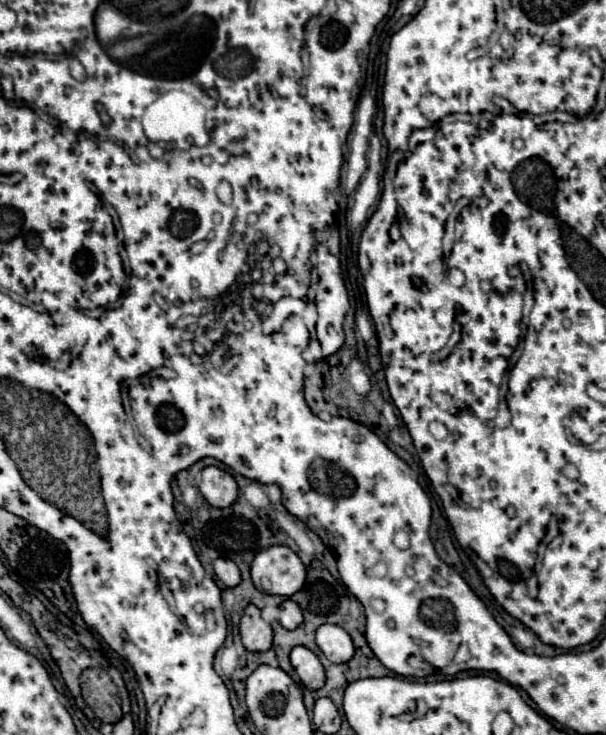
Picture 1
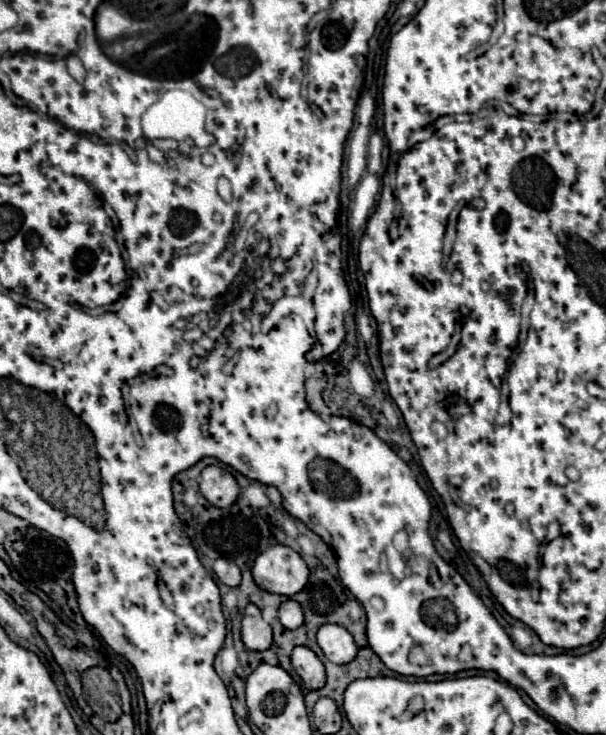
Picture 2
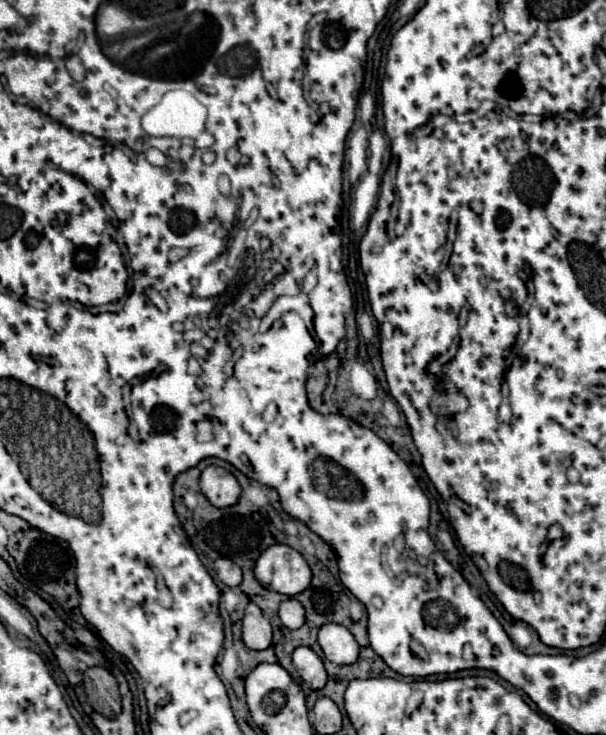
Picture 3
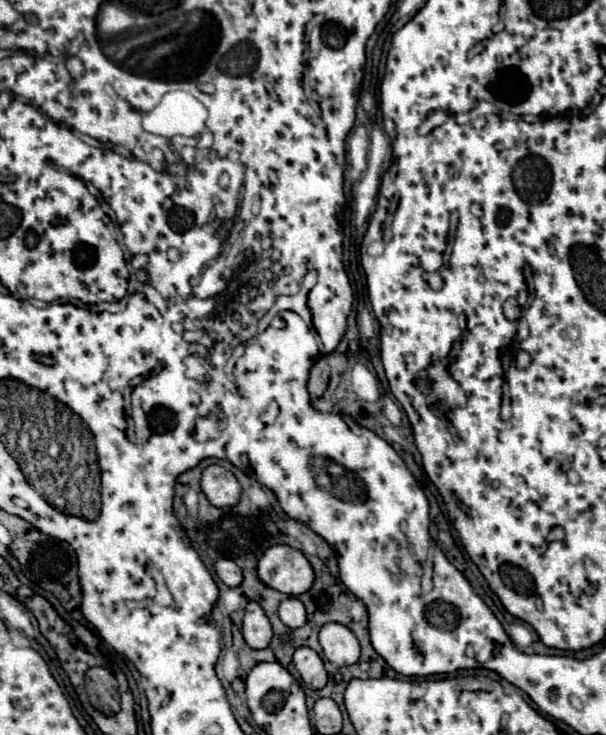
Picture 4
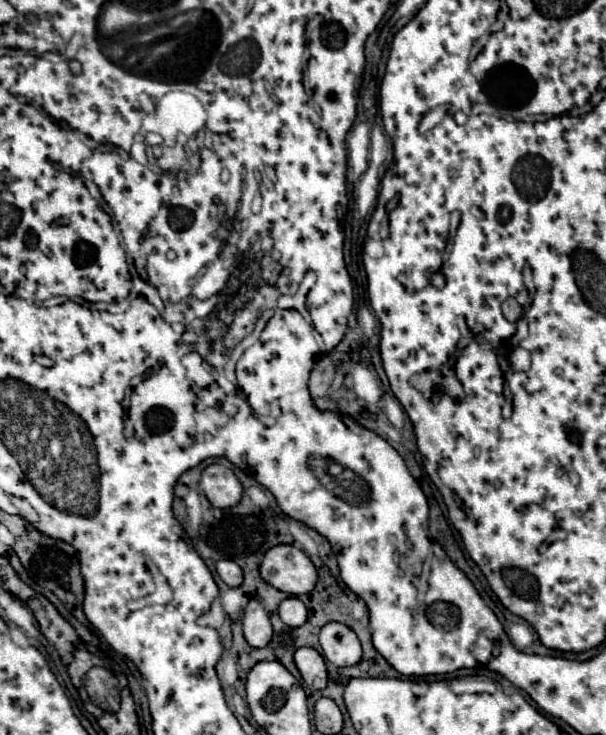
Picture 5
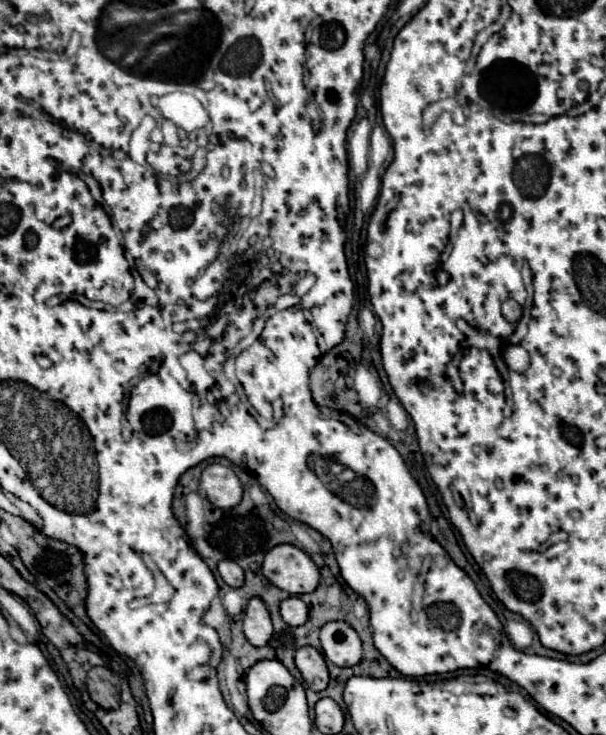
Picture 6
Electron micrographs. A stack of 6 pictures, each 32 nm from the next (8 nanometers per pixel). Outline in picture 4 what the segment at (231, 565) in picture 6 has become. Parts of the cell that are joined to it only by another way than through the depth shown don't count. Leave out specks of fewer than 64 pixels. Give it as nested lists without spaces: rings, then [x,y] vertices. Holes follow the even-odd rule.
[[[222,558],[222,560],[218,560],[218,562],[214,564],[214,568],[216,568],[218,578],[220,578],[226,586],[240,586],[240,582],[242,582],[242,570],[240,570],[232,560]]]

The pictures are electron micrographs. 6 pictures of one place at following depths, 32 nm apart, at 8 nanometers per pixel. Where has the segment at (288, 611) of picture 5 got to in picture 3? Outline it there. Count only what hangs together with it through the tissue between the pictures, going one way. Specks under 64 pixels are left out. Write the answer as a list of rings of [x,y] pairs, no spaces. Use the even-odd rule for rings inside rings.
[[[288,598],[280,604],[278,616],[286,628],[300,628],[304,624],[304,606],[296,598]]]

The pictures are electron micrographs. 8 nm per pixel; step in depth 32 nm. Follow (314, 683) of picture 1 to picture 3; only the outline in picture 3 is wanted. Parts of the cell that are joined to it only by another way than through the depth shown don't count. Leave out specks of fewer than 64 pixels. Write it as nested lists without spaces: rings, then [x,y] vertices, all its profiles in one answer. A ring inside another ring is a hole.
[[[306,646],[296,648],[294,654],[292,654],[292,662],[294,662],[300,678],[304,680],[304,684],[310,690],[324,688],[324,684],[326,684],[326,670],[324,670],[324,664],[322,664],[320,656],[314,650],[310,650]]]

